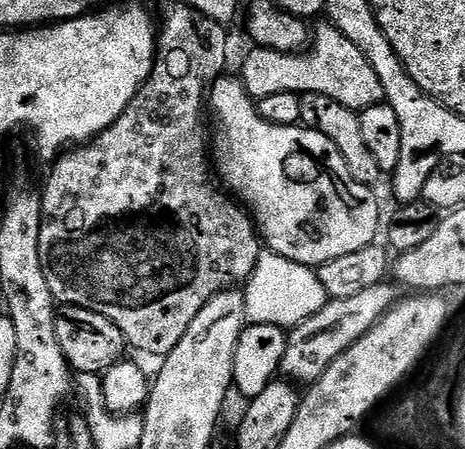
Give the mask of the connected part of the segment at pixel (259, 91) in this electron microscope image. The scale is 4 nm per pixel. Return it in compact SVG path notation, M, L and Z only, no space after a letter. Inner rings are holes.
M331 22L323 23L314 28L306 54L275 52L269 48L251 49L252 53L245 58L238 76L253 101L270 98L270 94L313 92L326 94L326 98L334 98L334 102L342 102L342 106L359 113L375 104L385 103L384 87L366 54L362 54L362 50L358 50L358 46L354 46L354 42L350 42L350 38Z

